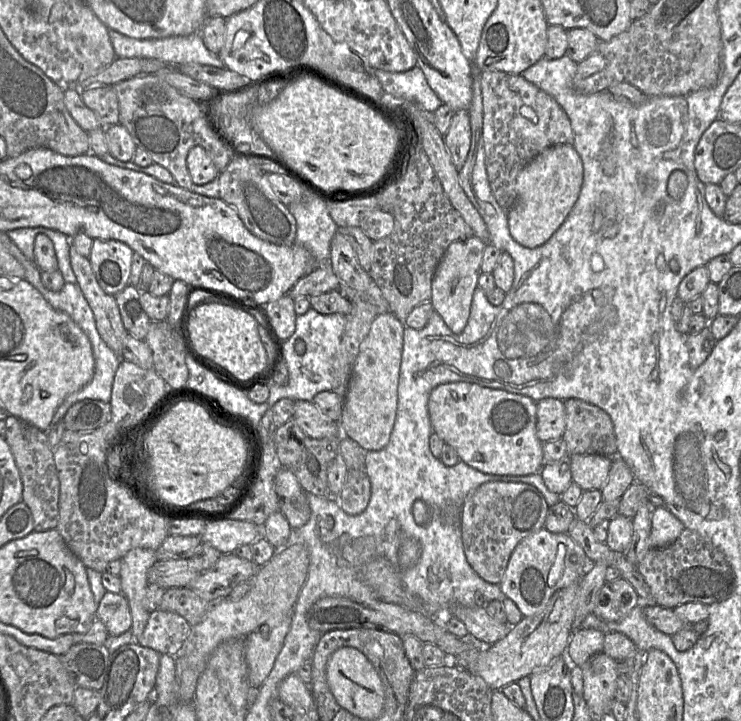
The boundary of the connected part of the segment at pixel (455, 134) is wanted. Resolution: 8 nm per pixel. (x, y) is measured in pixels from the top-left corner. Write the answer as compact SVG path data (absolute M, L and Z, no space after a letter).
M468 110L455 111L450 127L444 135L444 143L452 162L460 170L469 153L471 145L471 126Z

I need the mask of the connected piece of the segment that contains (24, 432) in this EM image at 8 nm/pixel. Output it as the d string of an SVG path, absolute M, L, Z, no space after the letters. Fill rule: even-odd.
M13 416L5 420L5 441L13 455L22 482L22 499L33 516L34 531L43 532L56 529L59 520L60 483L53 457L53 449L47 434L37 427Z

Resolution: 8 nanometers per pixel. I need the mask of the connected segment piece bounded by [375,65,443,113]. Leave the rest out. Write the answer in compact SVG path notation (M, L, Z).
M417 65L405 72L376 69L375 75L383 90L395 100L416 103L429 113L434 113L443 104Z

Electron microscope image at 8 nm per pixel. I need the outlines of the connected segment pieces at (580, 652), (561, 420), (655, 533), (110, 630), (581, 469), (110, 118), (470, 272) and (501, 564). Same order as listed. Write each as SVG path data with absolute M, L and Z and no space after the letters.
M583 629L573 631L566 656L577 666L582 666L589 658L602 652L605 634L596 629Z
M544 398L536 402L536 434L541 442L562 438L566 426L564 401Z
M656 507L651 513L650 548L663 548L672 544L684 529L683 523L666 507Z
M106 591L97 607L96 619L103 623L109 637L119 636L130 630L132 618L125 596Z
M574 454L570 456L572 482L583 491L601 490L605 485L613 457L600 454Z
M112 85L87 87L81 94L84 104L95 112L102 128L119 124L119 102Z
M476 236L452 242L434 272L431 304L454 334L462 333L467 324L473 293L478 286L480 266L486 244Z
M524 482L483 483L462 506L461 536L467 561L485 581L499 584L516 545L529 534L545 527L549 505L543 494Z

